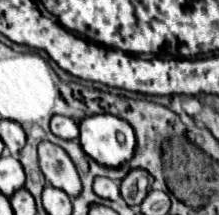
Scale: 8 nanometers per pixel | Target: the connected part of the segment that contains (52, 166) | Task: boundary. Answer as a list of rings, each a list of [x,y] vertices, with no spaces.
[[[39,143],[39,167],[47,179],[57,189],[63,189],[71,199],[81,193],[81,181],[77,169],[69,155],[55,143]]]

